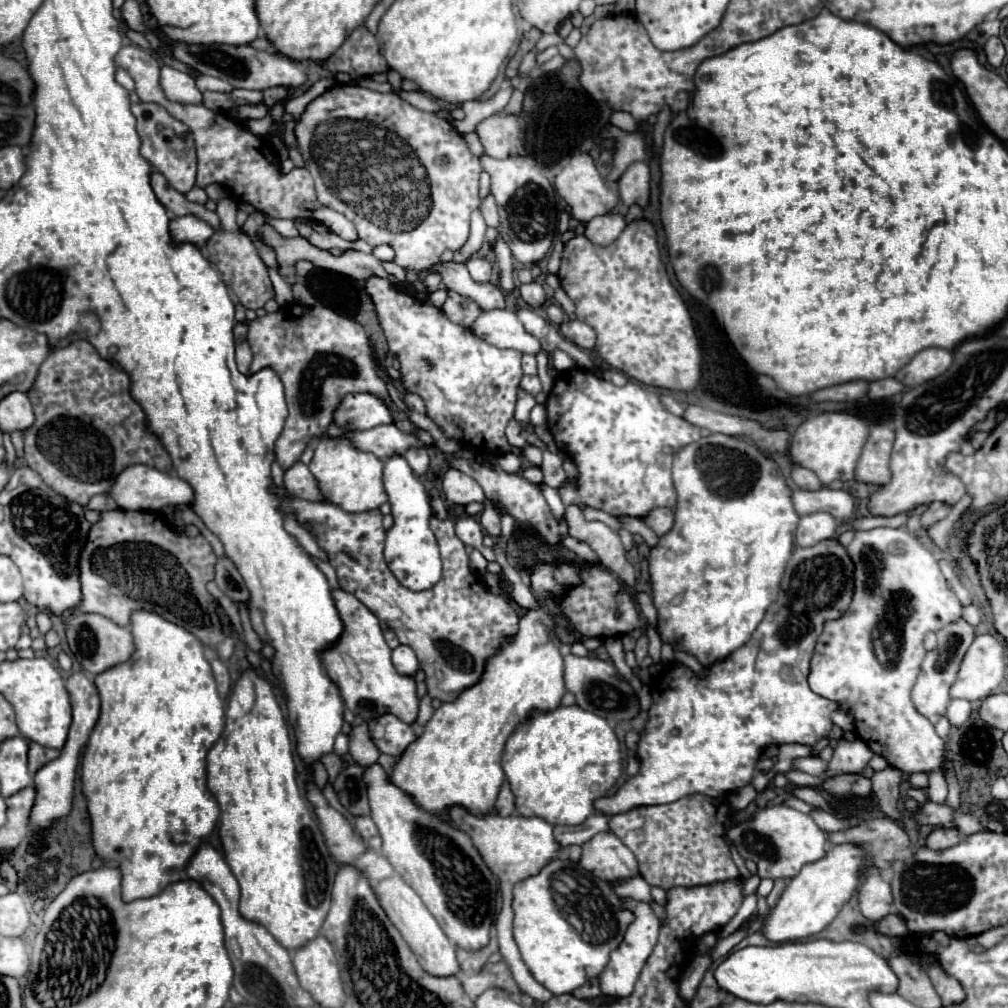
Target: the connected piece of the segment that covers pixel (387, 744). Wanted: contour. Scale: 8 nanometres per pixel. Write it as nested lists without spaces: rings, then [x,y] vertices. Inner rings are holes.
[[[390,713],[368,723],[368,727],[378,751],[390,757],[400,757],[406,751],[406,747],[414,743],[418,737],[410,725],[406,725],[404,721],[400,721]]]

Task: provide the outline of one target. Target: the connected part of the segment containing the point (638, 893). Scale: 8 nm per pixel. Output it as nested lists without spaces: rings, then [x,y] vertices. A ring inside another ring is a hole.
[[[640,875],[630,877],[630,881],[618,881],[618,885],[610,883],[610,887],[618,897],[632,897],[636,901],[650,901],[652,899],[650,885]]]

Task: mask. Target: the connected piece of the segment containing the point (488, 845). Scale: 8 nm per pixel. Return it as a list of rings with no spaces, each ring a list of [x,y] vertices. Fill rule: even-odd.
[[[454,807],[450,809],[450,819],[452,823],[462,829],[466,835],[472,837],[476,849],[480,851],[482,859],[486,861],[486,865],[490,867],[490,871],[498,877],[500,881],[500,891],[502,891],[502,911],[498,915],[498,921],[496,921],[496,931],[498,931],[498,941],[500,941],[500,953],[504,957],[504,961],[510,965],[510,971],[518,983],[518,987],[526,993],[526,995],[532,995],[532,999],[540,1001],[540,1003],[546,1003],[552,993],[542,987],[534,977],[532,973],[528,971],[528,967],[524,965],[524,961],[520,959],[520,953],[518,953],[518,947],[516,947],[516,941],[512,937],[512,919],[514,919],[514,911],[512,911],[512,887],[518,883],[518,881],[524,881],[526,877],[534,877],[538,875],[550,861],[554,861],[556,857],[560,857],[562,853],[562,845],[556,841],[554,837],[554,827],[540,819],[540,817],[518,817],[518,815],[512,815],[512,817],[500,817],[500,815],[486,815],[486,817],[474,817],[470,813],[466,813],[464,809],[460,807]]]

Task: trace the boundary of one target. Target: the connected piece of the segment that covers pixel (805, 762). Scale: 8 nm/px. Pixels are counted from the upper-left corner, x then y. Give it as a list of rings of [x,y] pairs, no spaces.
[[[798,757],[792,761],[792,769],[804,771],[810,775],[822,775],[826,771],[826,763],[820,757]]]

